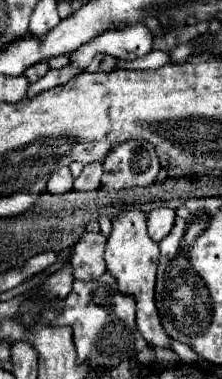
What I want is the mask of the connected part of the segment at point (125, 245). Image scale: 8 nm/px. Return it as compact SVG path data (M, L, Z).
M130 209L126 213L120 213L114 219L112 235L106 243L106 265L108 273L116 279L118 291L126 293L136 299L136 323L142 337L152 347L164 347L170 349L170 337L166 335L160 315L154 303L154 287L156 287L156 267L158 267L158 243L148 237L146 231L146 215L140 209Z

